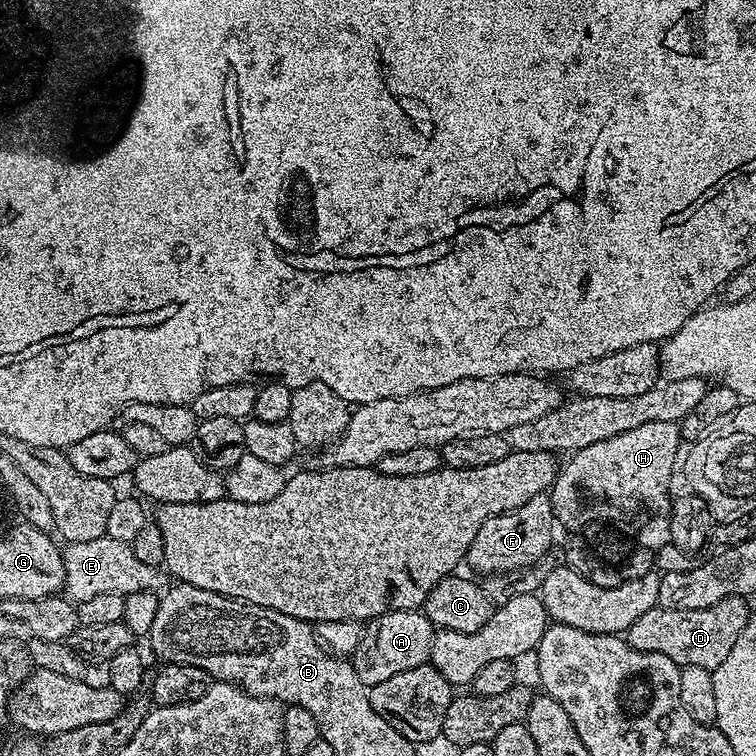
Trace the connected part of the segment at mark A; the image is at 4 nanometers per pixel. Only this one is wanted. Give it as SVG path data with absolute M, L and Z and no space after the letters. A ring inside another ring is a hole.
M394 610L363 625L364 633L358 642L356 651L350 659L358 678L365 688L373 688L378 682L386 682L386 678L394 678L394 674L402 674L402 670L414 670L414 666L429 663L432 658L432 643L437 629L420 610Z

